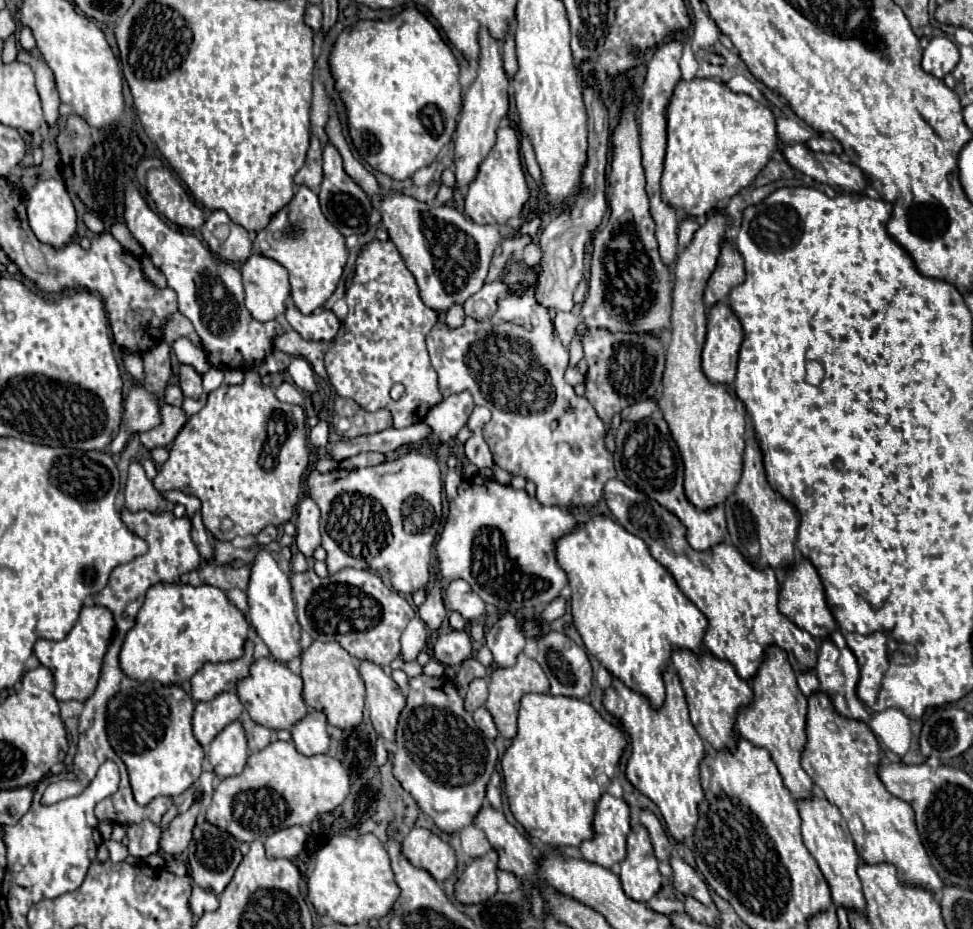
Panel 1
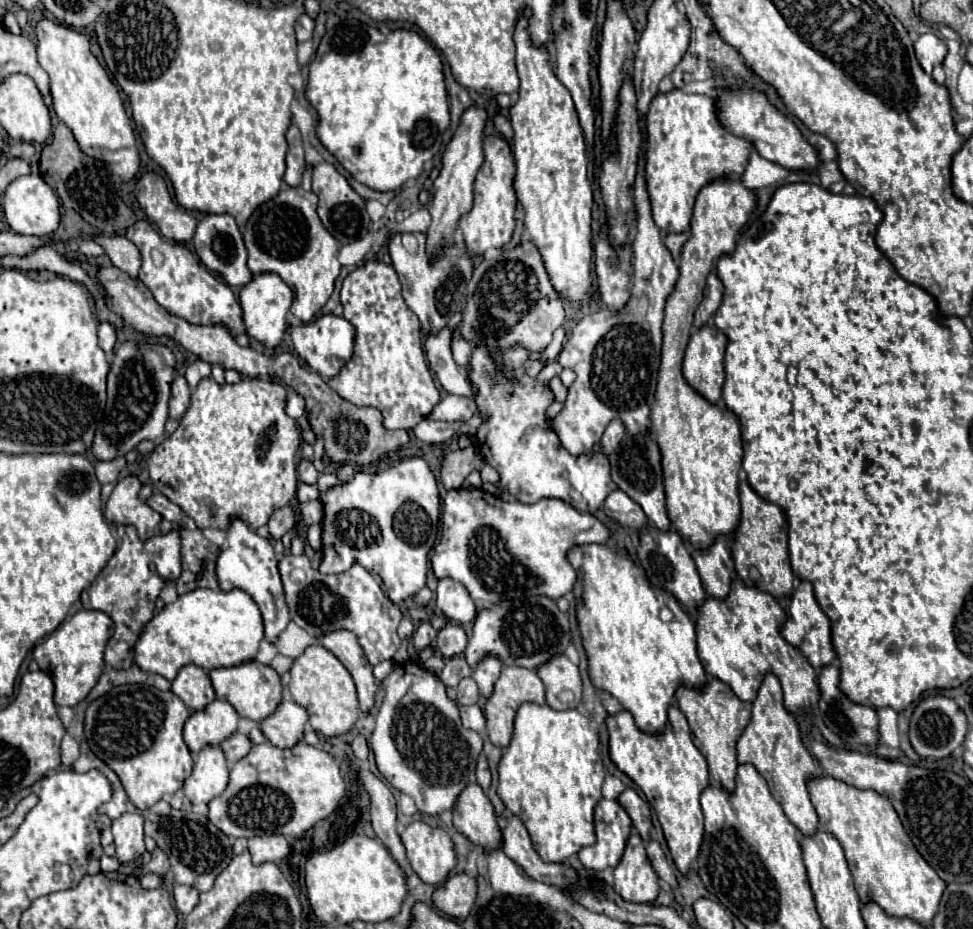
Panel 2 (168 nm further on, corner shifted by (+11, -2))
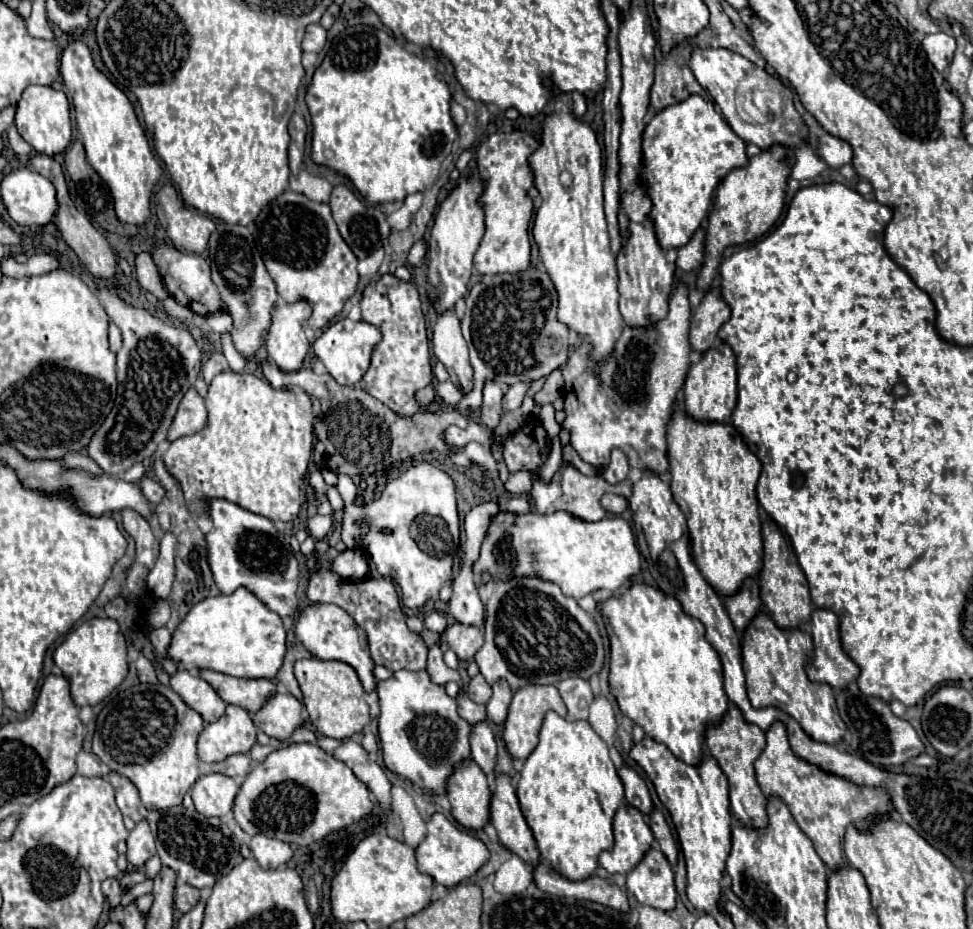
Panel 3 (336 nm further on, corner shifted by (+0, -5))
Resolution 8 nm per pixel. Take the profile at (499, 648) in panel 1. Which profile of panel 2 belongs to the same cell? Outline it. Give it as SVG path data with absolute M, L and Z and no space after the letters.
M485 656L473 670L473 680L477 682L483 696L489 696L493 692L493 684L497 682L501 668L503 668L503 662L499 658Z

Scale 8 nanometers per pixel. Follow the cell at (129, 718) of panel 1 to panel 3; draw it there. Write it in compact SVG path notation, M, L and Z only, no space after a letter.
M134 685L112 697L96 719L92 749L110 771L128 777L140 791L146 809L182 805L182 797L200 777L196 739L204 719L168 685Z

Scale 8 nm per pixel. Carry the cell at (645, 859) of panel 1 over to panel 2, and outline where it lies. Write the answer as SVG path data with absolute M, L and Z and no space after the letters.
M633 830L627 840L623 858L615 866L615 892L627 902L651 904L659 894L657 874L649 864L645 842Z

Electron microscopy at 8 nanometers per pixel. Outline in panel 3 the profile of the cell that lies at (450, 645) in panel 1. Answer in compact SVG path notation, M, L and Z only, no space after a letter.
M454 623L446 629L444 641L458 655L460 661L472 661L484 643L484 631L480 627L466 627L462 623Z

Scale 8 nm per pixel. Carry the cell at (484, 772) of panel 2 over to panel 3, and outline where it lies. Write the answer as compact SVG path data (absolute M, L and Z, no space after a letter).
M480 721L472 725L470 731L470 753L472 759L480 765L484 773L492 773L496 765L496 741L488 721Z

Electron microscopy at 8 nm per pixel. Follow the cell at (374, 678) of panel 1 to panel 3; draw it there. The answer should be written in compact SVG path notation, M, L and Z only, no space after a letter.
M310 603L310 605L306 605L296 617L294 633L296 633L296 639L318 659L336 661L336 645L340 645L338 659L342 663L348 663L358 673L358 677L364 685L364 691L370 693L376 689L376 681L372 675L374 663L372 663L370 653L368 653L368 639L364 635L364 629L342 607L338 607L334 603Z

